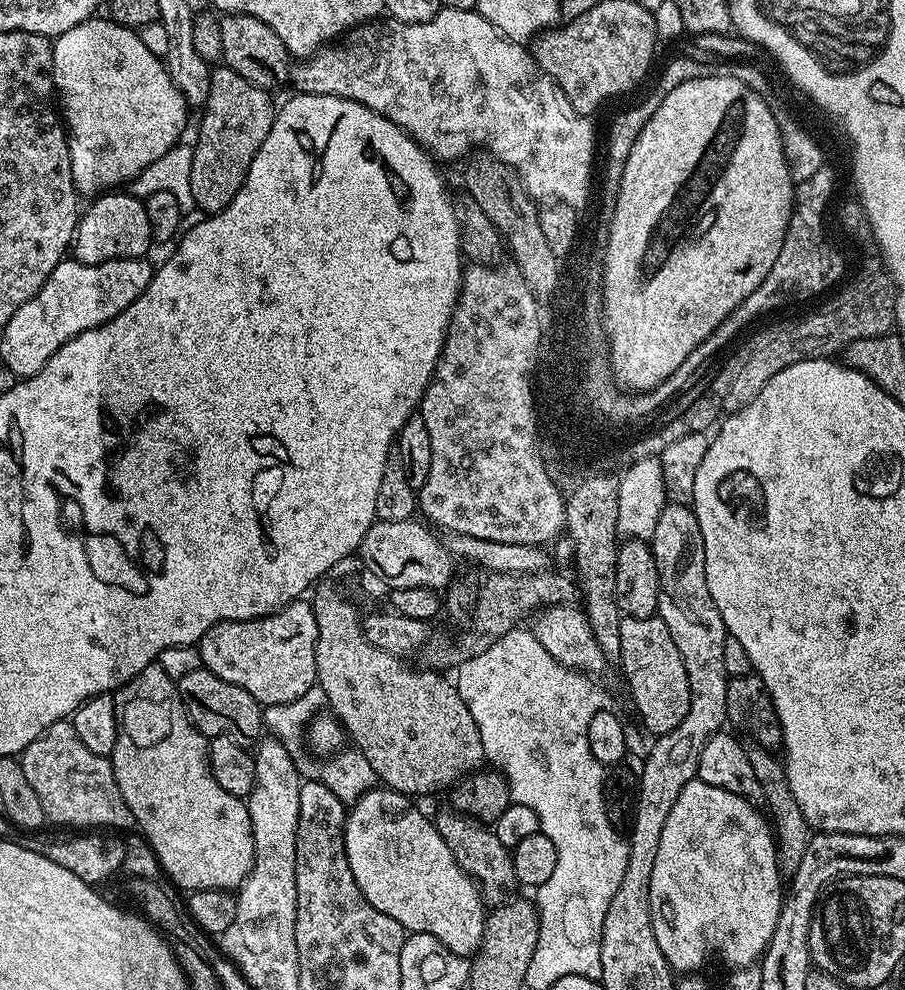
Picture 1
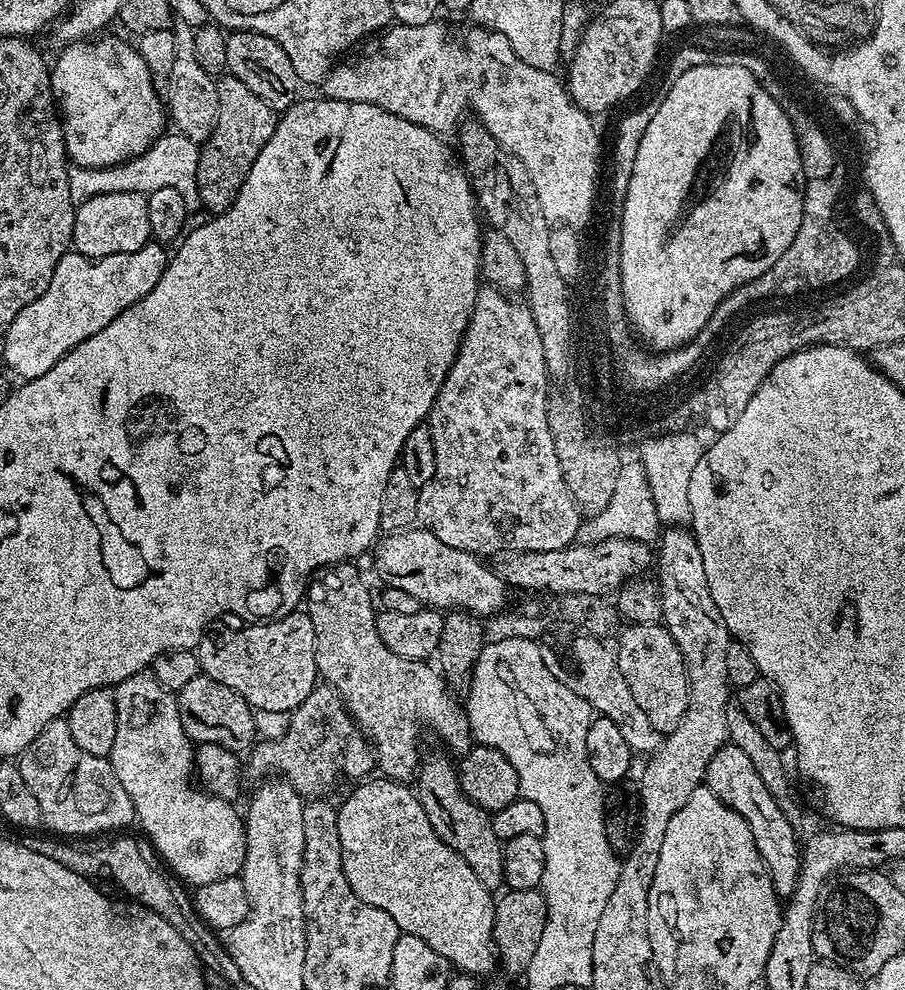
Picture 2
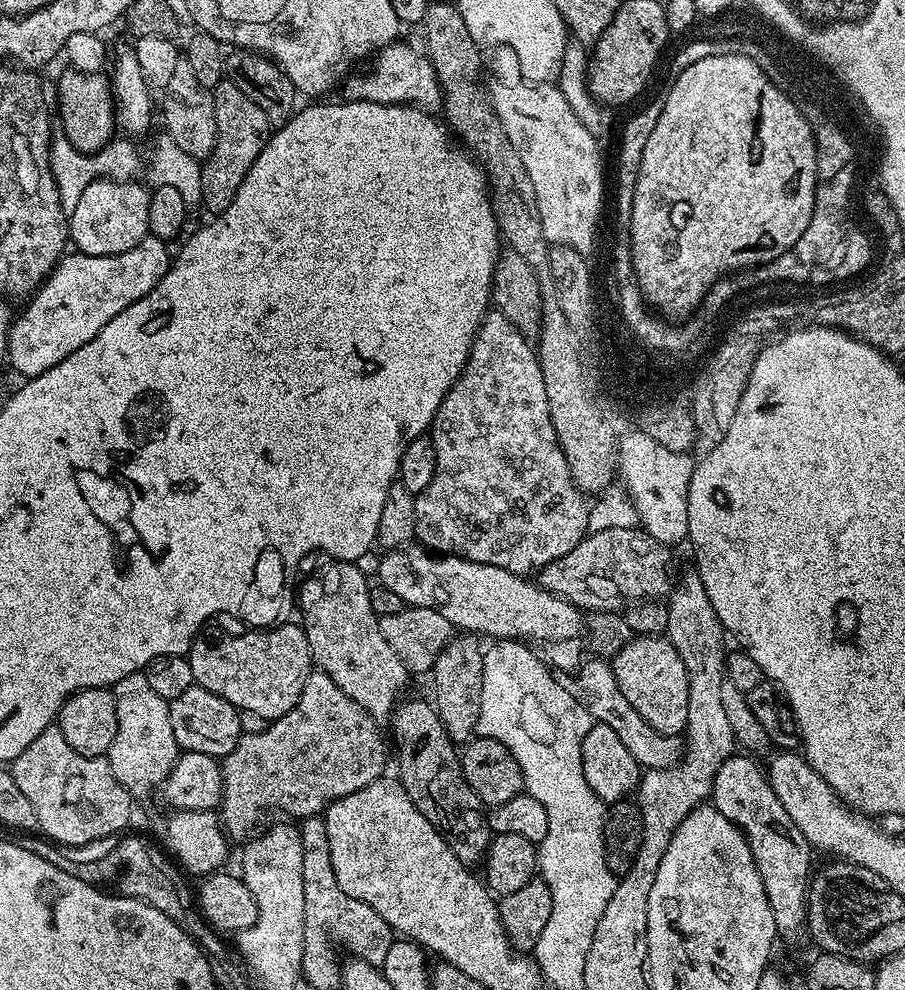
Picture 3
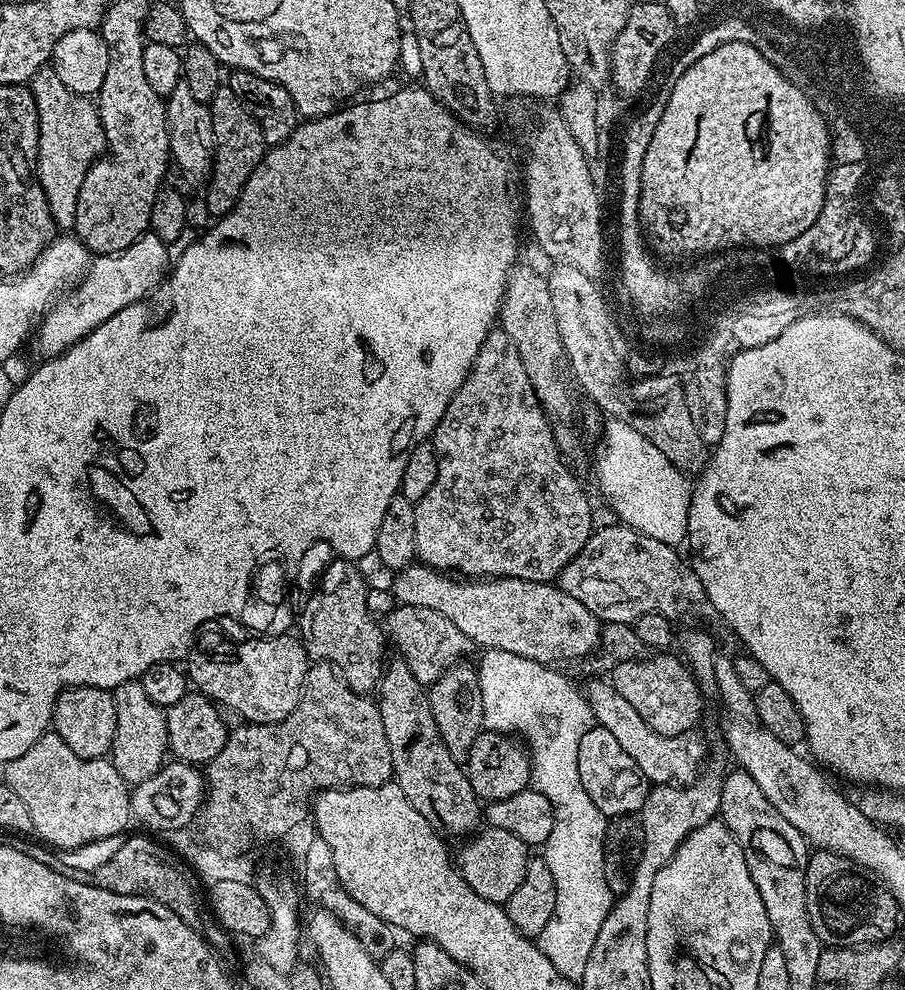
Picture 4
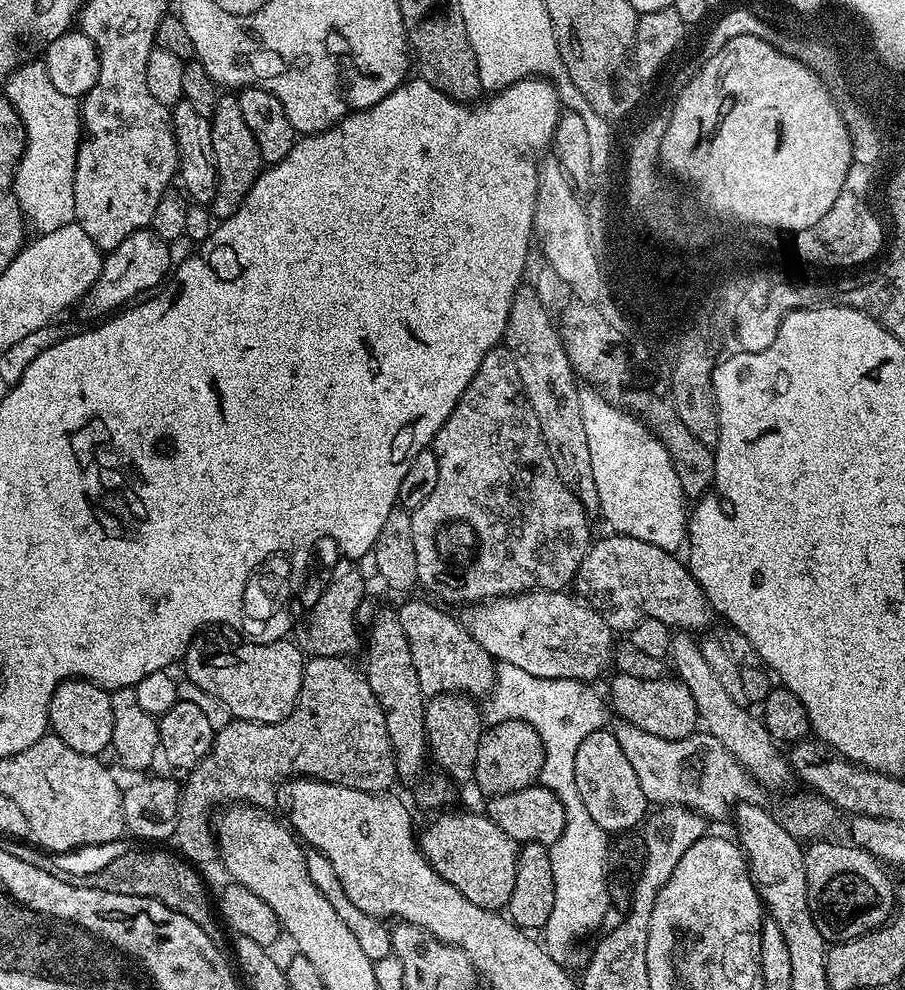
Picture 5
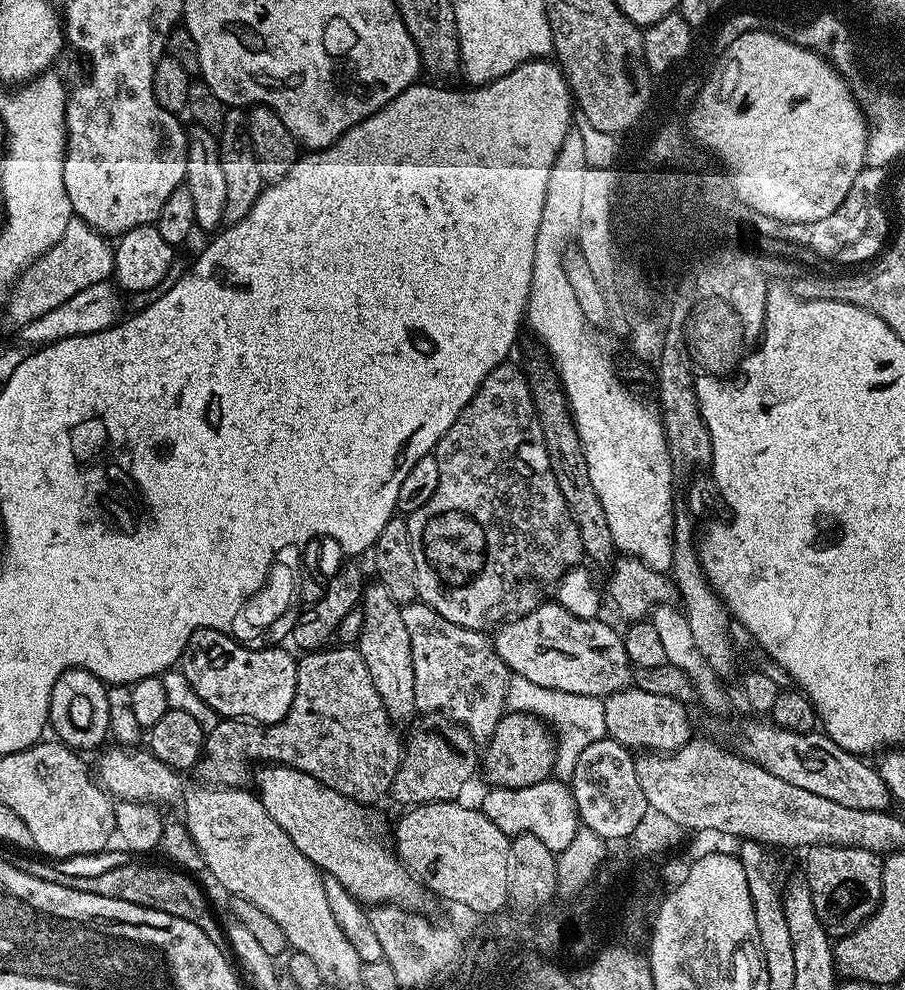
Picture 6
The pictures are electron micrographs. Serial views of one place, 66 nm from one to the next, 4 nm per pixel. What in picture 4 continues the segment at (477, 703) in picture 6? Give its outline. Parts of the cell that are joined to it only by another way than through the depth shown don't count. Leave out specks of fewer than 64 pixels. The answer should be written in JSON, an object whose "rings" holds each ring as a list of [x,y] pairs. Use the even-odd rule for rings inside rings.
{"rings":[[[396,606],[386,617],[386,632],[391,643],[392,640],[396,643],[400,651],[397,653],[408,663],[414,678],[418,678],[418,682],[425,686],[431,686],[435,680],[442,678],[447,668],[461,663],[470,649],[466,634],[462,634],[462,630],[458,630],[450,618],[442,618],[442,614],[426,610],[426,606]]]}

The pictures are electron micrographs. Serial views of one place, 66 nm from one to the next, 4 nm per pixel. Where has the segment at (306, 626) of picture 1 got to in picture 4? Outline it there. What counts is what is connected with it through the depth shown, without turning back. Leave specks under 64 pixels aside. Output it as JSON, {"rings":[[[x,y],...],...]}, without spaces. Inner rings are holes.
{"rings":[[[295,635],[264,636],[241,644],[203,636],[195,641],[186,657],[186,675],[195,691],[254,724],[276,724],[298,706],[310,657]]]}

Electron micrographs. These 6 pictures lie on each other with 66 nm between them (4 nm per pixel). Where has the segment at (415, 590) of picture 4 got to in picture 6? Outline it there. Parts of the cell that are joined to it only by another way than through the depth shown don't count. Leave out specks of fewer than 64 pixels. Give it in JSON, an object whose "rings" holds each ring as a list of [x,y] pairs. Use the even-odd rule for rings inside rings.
{"rings":[[[558,602],[539,604],[526,615],[499,625],[494,632],[494,643],[502,662],[506,662],[509,673],[530,678],[530,682],[546,686],[550,690],[566,690],[567,693],[603,698],[621,692],[633,683],[634,665],[628,659],[623,635],[616,633],[604,618],[578,618]]]}

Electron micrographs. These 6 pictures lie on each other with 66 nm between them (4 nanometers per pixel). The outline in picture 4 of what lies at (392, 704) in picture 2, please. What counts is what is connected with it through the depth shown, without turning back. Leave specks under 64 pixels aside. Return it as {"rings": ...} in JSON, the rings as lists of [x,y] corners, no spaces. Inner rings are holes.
{"rings":[[[343,558],[333,561],[320,580],[320,589],[305,602],[300,620],[298,616],[298,636],[313,661],[332,665],[355,692],[368,694],[377,687],[384,671],[386,636],[366,606],[369,581],[364,581],[353,561]]]}

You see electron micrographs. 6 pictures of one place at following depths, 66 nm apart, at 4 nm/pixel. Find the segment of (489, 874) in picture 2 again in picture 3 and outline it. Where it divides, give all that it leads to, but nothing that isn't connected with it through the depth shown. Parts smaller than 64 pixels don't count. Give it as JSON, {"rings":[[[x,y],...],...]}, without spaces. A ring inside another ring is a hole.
{"rings":[[[401,699],[390,717],[390,723],[392,723],[392,732],[396,735],[396,748],[400,751],[398,779],[400,785],[406,790],[406,794],[410,794],[410,802],[414,802],[414,806],[418,806],[418,810],[422,810],[422,818],[426,818],[426,822],[430,822],[430,826],[434,826],[444,835],[444,840],[450,846],[450,850],[454,850],[454,854],[463,864],[479,865],[488,855],[488,847],[492,844],[494,833],[488,824],[486,805],[464,781],[460,765],[460,752],[457,745],[453,744],[452,739],[448,737],[448,732],[435,707],[429,701],[427,704],[424,700]]]}

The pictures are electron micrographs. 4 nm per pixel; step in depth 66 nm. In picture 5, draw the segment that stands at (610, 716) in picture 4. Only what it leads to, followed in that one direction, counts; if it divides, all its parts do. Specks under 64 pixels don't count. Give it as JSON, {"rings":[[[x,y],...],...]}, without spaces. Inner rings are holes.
{"rings":[[[620,722],[617,725],[614,733],[618,745],[622,746],[631,769],[638,776],[638,786],[653,805],[691,808],[715,822],[728,811],[729,815],[741,802],[751,801],[758,791],[756,781],[732,757],[730,750],[706,731],[697,730],[677,740],[663,740],[658,734],[646,734],[646,730],[633,724]]]}

